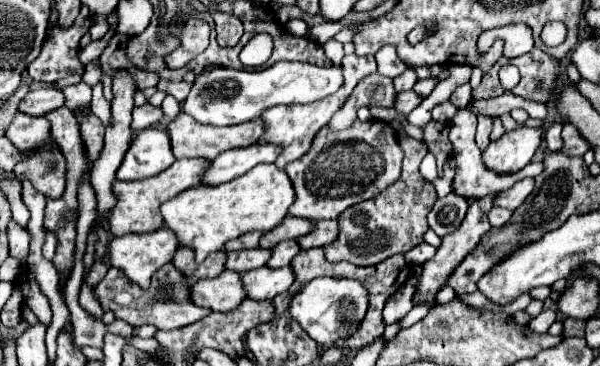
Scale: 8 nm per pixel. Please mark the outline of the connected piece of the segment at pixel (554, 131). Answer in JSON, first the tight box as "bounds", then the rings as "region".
{"bounds":[544,120,562,152],"region":[[[554,120],[554,122],[548,124],[548,128],[546,128],[546,132],[544,132],[544,140],[546,140],[548,150],[554,150],[554,152],[560,150],[560,146],[562,146],[560,132],[562,132],[562,122],[560,122],[560,120]]]}

